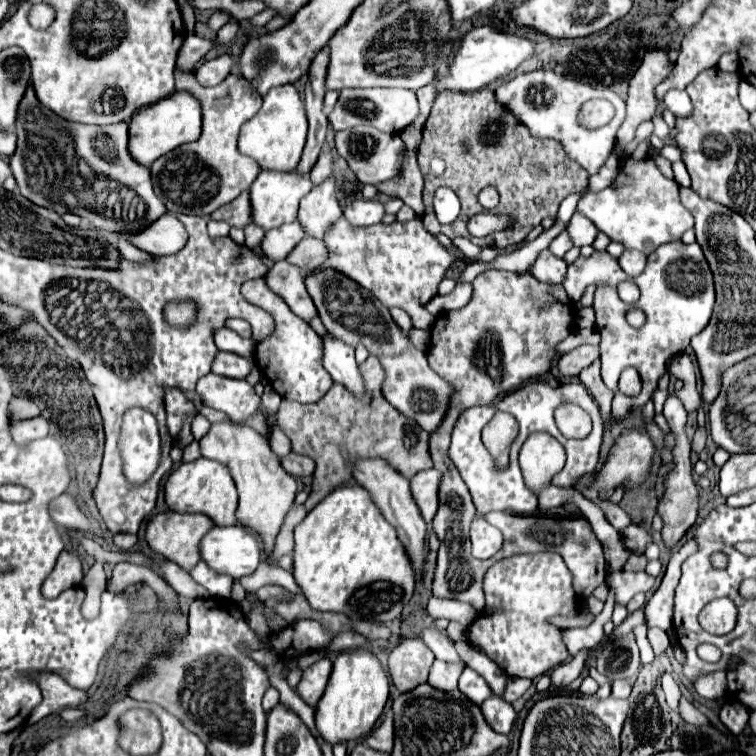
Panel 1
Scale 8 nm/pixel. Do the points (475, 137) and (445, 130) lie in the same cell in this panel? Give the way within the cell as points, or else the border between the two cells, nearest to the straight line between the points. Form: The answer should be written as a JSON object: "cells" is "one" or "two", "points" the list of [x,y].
{"cells":"one","points":[[459,132]]}

